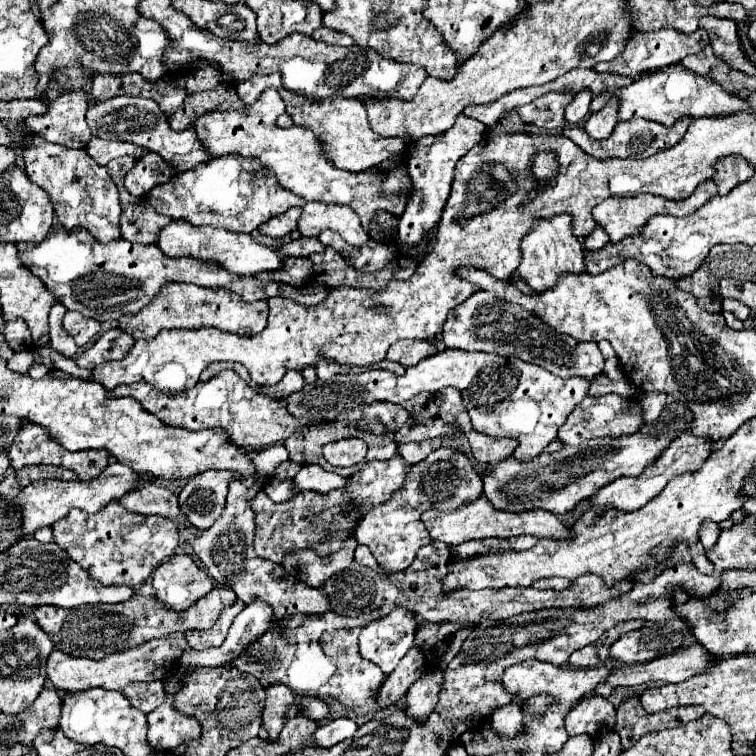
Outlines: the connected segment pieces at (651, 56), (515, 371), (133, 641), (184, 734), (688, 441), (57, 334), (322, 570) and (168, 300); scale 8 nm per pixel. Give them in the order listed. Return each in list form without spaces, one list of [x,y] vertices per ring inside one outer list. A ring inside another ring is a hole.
[[[656,30],[656,32],[634,32],[624,48],[624,52],[610,62],[596,64],[598,72],[612,72],[622,76],[634,76],[642,70],[660,70],[670,64],[680,62],[684,56],[698,54],[708,44],[708,34],[704,30],[696,30],[694,34],[678,34],[676,30]]]
[[[444,350],[440,354],[428,356],[424,360],[420,360],[416,366],[406,368],[404,376],[396,376],[388,370],[374,370],[368,368],[362,374],[338,374],[332,376],[326,382],[314,382],[314,384],[306,384],[304,390],[294,392],[288,396],[288,410],[292,416],[296,418],[304,418],[314,422],[316,418],[320,420],[334,420],[334,416],[342,410],[348,408],[356,408],[362,404],[370,404],[376,400],[384,400],[384,402],[394,402],[394,404],[402,404],[404,400],[410,400],[412,396],[420,394],[420,392],[430,392],[434,394],[436,390],[442,390],[446,386],[454,386],[458,390],[462,390],[462,398],[464,404],[468,408],[468,414],[472,418],[472,424],[478,432],[494,436],[494,438],[516,438],[518,440],[518,448],[514,450],[514,458],[518,460],[532,460],[534,456],[542,454],[544,448],[556,438],[560,424],[566,422],[568,414],[574,410],[576,404],[580,404],[586,396],[588,396],[588,388],[590,382],[586,378],[560,378],[550,374],[548,370],[536,366],[536,364],[528,364],[520,358],[514,356],[500,356],[500,354],[484,354],[484,352],[464,352],[464,350]]]
[[[142,584],[136,588],[134,596],[120,604],[88,604],[78,608],[58,608],[58,606],[38,606],[34,610],[34,618],[40,628],[52,638],[54,646],[70,656],[88,656],[92,660],[100,660],[116,650],[124,650],[130,646],[138,646],[152,638],[164,638],[174,632],[186,630],[208,630],[216,624],[220,612],[226,606],[236,602],[236,594],[228,588],[214,588],[200,602],[190,606],[184,612],[172,612],[160,606],[154,596],[152,584]]]
[[[174,668],[164,678],[166,698],[156,710],[152,710],[148,714],[148,744],[156,752],[174,750],[176,746],[186,744],[190,740],[196,740],[202,734],[200,724],[196,722],[196,718],[184,716],[172,706],[174,694],[180,690],[180,680],[178,678],[184,672],[186,670],[182,670],[182,668]]]
[[[686,432],[686,434],[680,434],[672,446],[668,446],[664,450],[664,454],[660,454],[660,458],[652,464],[652,466],[646,466],[644,472],[640,476],[632,476],[632,478],[618,478],[614,482],[610,482],[608,486],[600,488],[590,504],[592,506],[614,506],[618,510],[638,510],[642,508],[646,502],[650,502],[654,496],[658,496],[664,486],[668,484],[668,480],[672,480],[674,476],[680,476],[680,474],[686,474],[686,472],[696,472],[700,470],[700,466],[704,466],[704,462],[708,460],[708,454],[712,454],[714,450],[714,442],[708,440],[708,438],[696,438],[692,432]]]
[[[54,304],[52,310],[50,310],[50,338],[52,338],[50,346],[56,348],[56,352],[60,352],[60,354],[74,356],[78,346],[76,346],[72,336],[62,326],[64,314],[66,314],[66,308],[62,304]]]
[[[348,538],[340,552],[324,558],[320,558],[314,550],[298,550],[294,554],[288,554],[282,566],[284,570],[288,570],[288,574],[300,578],[300,582],[320,588],[332,574],[344,570],[352,562],[356,546],[356,538]]]
[[[170,282],[142,312],[136,316],[124,316],[118,326],[130,332],[134,338],[154,338],[164,328],[218,328],[224,332],[234,332],[240,336],[254,336],[266,328],[268,304],[266,302],[244,302],[238,294],[228,290],[208,290],[192,284]]]

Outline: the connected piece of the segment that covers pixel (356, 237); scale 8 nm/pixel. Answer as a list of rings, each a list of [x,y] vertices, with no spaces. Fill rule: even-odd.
[[[320,201],[304,202],[300,218],[302,236],[318,236],[322,230],[338,232],[348,244],[358,246],[370,240],[368,232],[360,226],[356,214],[348,214],[347,207],[337,204],[324,204]]]

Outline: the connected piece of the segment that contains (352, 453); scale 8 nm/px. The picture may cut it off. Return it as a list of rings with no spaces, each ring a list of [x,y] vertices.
[[[344,438],[324,446],[324,458],[332,466],[356,466],[366,456],[366,442],[360,438]]]

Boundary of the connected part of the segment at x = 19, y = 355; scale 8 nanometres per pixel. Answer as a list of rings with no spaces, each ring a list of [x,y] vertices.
[[[16,352],[10,360],[8,360],[8,368],[18,372],[18,374],[28,374],[30,366],[34,364],[34,358],[30,352]]]

